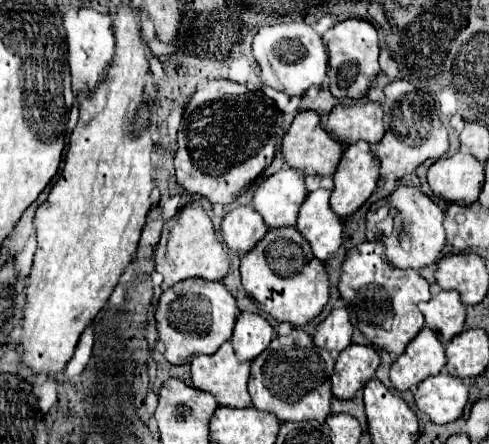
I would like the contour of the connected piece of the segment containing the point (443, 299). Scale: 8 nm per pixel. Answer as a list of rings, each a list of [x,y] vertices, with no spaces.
[[[440,291],[430,301],[420,303],[420,311],[426,319],[426,327],[436,331],[444,345],[464,329],[466,305],[456,291]]]

